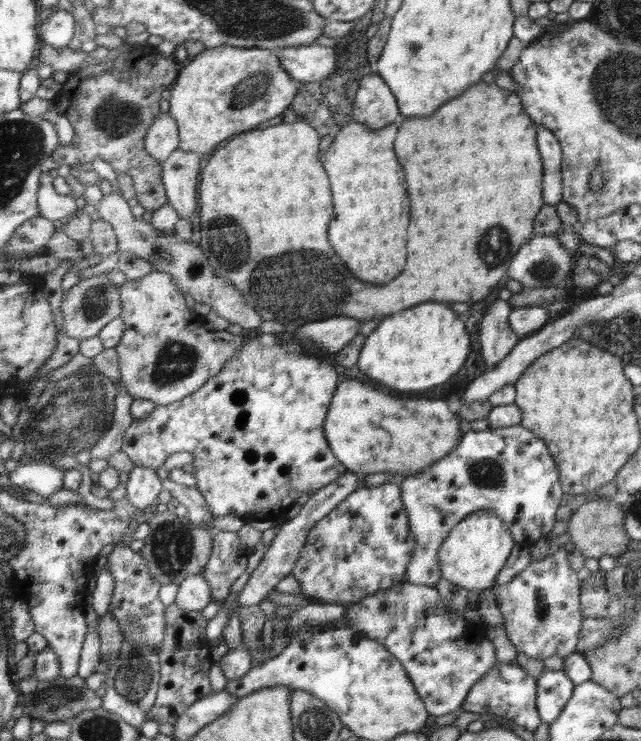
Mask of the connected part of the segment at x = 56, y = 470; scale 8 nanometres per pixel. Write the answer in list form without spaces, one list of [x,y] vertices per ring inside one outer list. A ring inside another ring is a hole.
[[[33,461],[26,465],[12,466],[11,482],[17,490],[30,489],[44,497],[50,497],[65,488],[68,471],[52,462]]]

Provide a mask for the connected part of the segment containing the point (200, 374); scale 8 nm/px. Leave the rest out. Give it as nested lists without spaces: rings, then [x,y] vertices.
[[[150,272],[140,280],[130,280],[118,287],[123,306],[121,313],[125,329],[120,342],[115,346],[119,363],[119,380],[134,399],[145,398],[158,406],[181,401],[196,392],[209,378],[216,377],[224,368],[226,361],[241,350],[246,333],[232,334],[230,330],[210,330],[206,326],[206,317],[194,309],[192,298],[182,294],[170,275]]]

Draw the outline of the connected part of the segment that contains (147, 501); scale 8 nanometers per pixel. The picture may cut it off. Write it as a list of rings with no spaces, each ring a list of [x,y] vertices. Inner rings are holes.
[[[135,466],[129,473],[126,482],[126,503],[132,506],[134,512],[140,512],[153,503],[157,503],[157,496],[164,488],[164,482],[156,474],[156,468]]]

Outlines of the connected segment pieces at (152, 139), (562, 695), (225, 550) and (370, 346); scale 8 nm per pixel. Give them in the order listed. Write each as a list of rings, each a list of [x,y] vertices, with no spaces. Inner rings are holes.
[[[169,112],[162,113],[162,116],[158,116],[150,125],[145,137],[145,150],[161,164],[178,149],[178,144],[179,130],[176,121]]]
[[[545,668],[537,681],[537,711],[541,722],[553,723],[573,696],[575,684],[564,670]]]
[[[236,532],[214,533],[213,549],[201,575],[212,587],[214,602],[222,605],[232,585],[247,568],[250,553]]]
[[[426,302],[382,320],[382,324],[366,338],[357,360],[360,372],[386,386],[398,390],[426,390],[444,384],[466,362],[470,352],[470,336],[464,320],[447,304]]]

